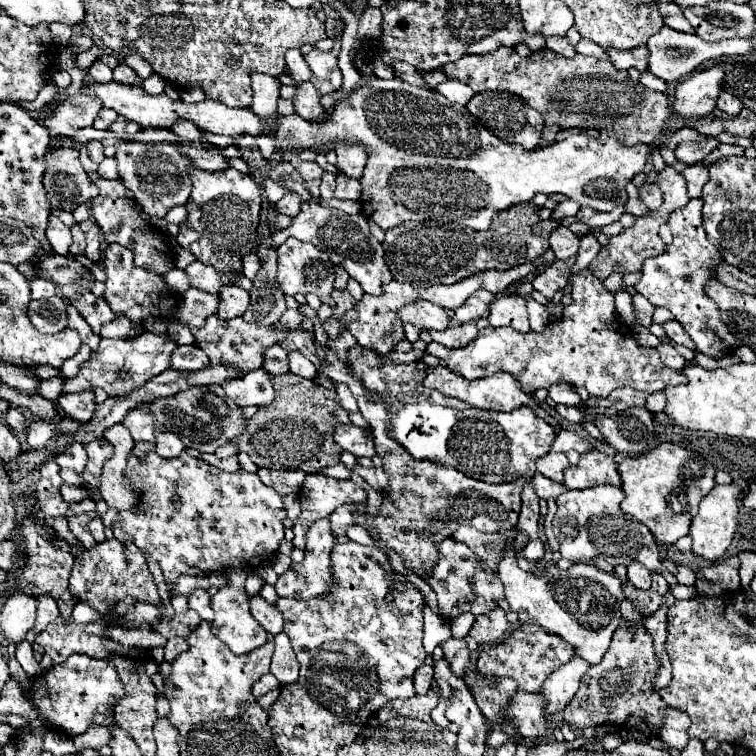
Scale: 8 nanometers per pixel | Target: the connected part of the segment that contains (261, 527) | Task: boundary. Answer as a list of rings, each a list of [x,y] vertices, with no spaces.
[[[149,453],[147,465],[139,465],[135,457],[129,455],[125,473],[133,483],[131,487],[141,493],[141,503],[129,511],[119,511],[119,519],[113,525],[113,535],[121,543],[135,543],[145,555],[155,559],[163,571],[163,579],[169,591],[181,575],[201,575],[205,571],[223,573],[245,565],[259,567],[273,561],[273,557],[277,555],[285,529],[285,507],[281,495],[275,489],[267,487],[257,473],[247,473],[243,469],[227,473],[187,453],[181,453],[173,459]]]

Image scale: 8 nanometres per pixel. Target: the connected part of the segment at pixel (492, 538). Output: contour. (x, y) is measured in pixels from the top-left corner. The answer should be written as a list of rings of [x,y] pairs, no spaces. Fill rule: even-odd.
[[[459,527],[453,535],[457,541],[465,543],[477,557],[487,565],[487,569],[495,571],[495,561],[499,561],[499,553],[503,553],[503,545],[507,537],[517,537],[513,529],[509,531],[495,531],[495,533],[481,533],[471,527]]]

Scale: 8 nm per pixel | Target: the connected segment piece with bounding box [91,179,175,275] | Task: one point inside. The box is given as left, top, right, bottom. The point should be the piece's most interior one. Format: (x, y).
(115, 213)

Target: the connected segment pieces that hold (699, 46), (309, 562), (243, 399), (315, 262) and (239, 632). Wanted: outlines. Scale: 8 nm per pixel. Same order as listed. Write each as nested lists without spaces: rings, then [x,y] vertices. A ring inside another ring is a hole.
[[[663,25],[663,29],[659,33],[649,37],[647,49],[649,49],[647,71],[657,75],[659,79],[663,79],[665,83],[675,83],[675,81],[681,81],[683,77],[691,75],[703,61],[723,59],[723,57],[733,57],[733,55],[747,55],[753,49],[753,37],[721,39],[717,43],[707,43],[707,41],[701,41],[697,35],[687,35],[687,33],[681,33],[681,31],[675,31],[675,29],[669,29],[667,25]]]
[[[323,517],[311,525],[307,531],[307,547],[305,547],[305,559],[301,563],[293,563],[275,583],[275,591],[278,597],[292,597],[295,599],[315,599],[331,591],[335,585],[333,577],[333,567],[331,567],[331,549],[335,547],[337,537],[331,531],[331,521],[329,517]]]
[[[263,369],[247,373],[241,379],[225,381],[223,389],[225,389],[227,397],[231,397],[239,407],[271,405],[271,401],[275,397],[275,389],[271,385],[271,379]]]
[[[289,237],[283,245],[279,245],[277,249],[277,263],[279,263],[279,271],[277,271],[277,281],[283,289],[285,295],[305,295],[305,293],[315,293],[323,303],[327,305],[335,305],[331,293],[333,293],[333,279],[335,279],[335,271],[333,271],[333,263],[329,261],[329,257],[319,251],[315,245],[299,241],[295,237]]]
[[[225,585],[221,587],[213,597],[211,597],[211,607],[215,611],[215,635],[219,635],[219,639],[235,653],[235,655],[241,655],[241,653],[249,653],[251,649],[257,649],[261,645],[267,643],[267,631],[251,617],[251,611],[249,611],[249,595],[245,593],[243,587],[235,587],[235,585]]]

